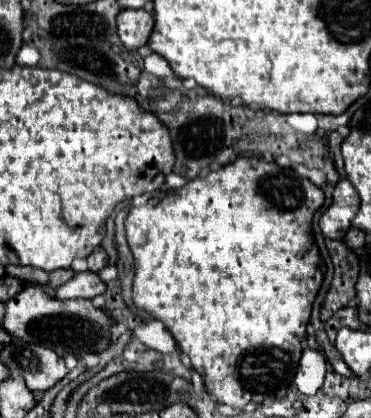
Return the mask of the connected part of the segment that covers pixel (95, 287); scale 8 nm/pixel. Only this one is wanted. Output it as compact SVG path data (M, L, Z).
M76 272L72 280L56 288L56 298L58 300L68 300L68 298L94 298L106 290L104 282L94 274L94 272Z

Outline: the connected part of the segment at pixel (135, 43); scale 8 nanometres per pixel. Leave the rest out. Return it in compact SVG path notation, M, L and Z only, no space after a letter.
M122 10L116 18L118 38L128 50L138 50L148 42L154 18L146 10Z

